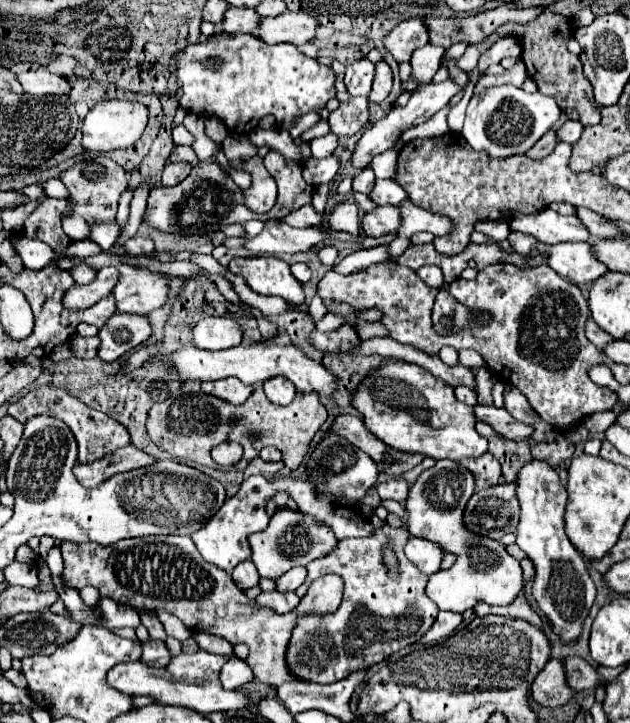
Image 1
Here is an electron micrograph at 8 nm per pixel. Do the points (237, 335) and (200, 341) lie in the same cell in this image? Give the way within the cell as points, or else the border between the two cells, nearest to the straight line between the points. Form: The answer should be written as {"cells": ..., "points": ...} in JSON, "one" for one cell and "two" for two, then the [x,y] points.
{"cells":"one","points":[[218,341]]}

